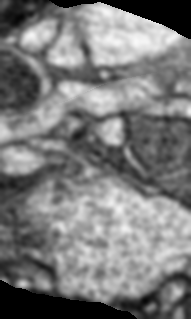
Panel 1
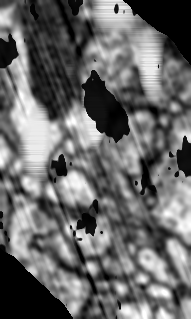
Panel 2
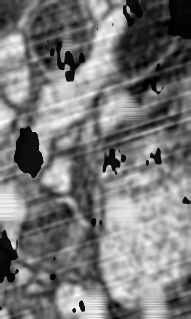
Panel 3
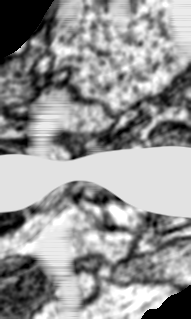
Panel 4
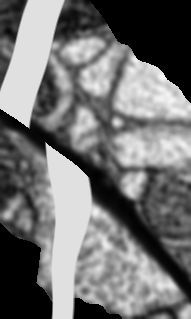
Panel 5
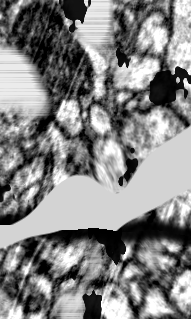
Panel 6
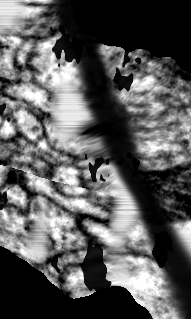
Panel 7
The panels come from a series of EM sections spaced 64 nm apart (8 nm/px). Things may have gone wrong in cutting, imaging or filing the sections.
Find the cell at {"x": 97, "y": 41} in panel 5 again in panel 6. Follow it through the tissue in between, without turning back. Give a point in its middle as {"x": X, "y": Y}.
{"x": 152, "y": 35}

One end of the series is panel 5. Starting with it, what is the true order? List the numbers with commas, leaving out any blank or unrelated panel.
5, 1, 3, 4, 2, 7, 6

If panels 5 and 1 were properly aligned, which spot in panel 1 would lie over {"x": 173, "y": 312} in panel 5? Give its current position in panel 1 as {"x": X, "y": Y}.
{"x": 182, "y": 275}

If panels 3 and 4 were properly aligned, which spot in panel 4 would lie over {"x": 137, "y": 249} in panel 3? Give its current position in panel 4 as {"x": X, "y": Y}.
{"x": 146, "y": 54}

